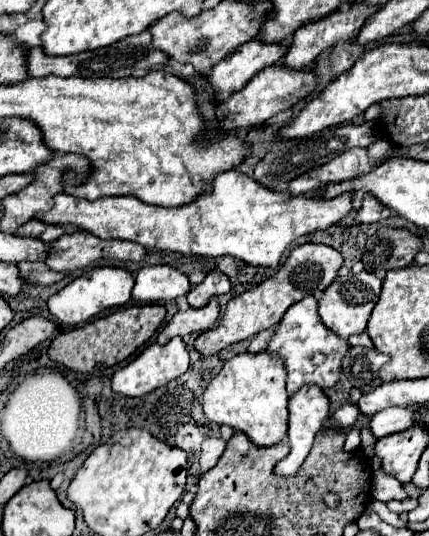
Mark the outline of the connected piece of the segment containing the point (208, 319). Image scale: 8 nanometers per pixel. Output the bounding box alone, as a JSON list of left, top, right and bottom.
[156,298,218,344]

